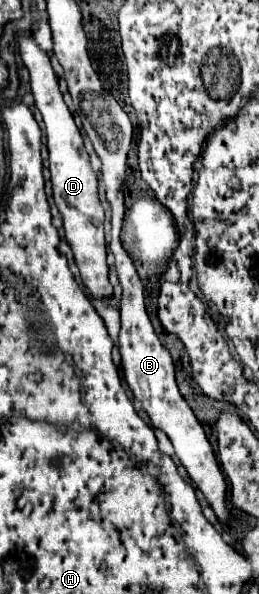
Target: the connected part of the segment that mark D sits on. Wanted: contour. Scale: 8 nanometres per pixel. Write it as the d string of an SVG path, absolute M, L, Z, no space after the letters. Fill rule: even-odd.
M19 35L19 51L21 51L21 59L25 67L31 73L31 93L35 97L35 105L41 111L43 121L45 121L53 199L63 217L67 243L73 249L81 279L89 287L91 297L111 299L113 287L109 283L109 267L105 263L107 247L105 247L105 229L103 229L103 207L97 195L97 175L89 163L89 155L85 151L81 133L63 101L59 83L57 83L57 77L53 73L47 53L33 41L31 35Z

